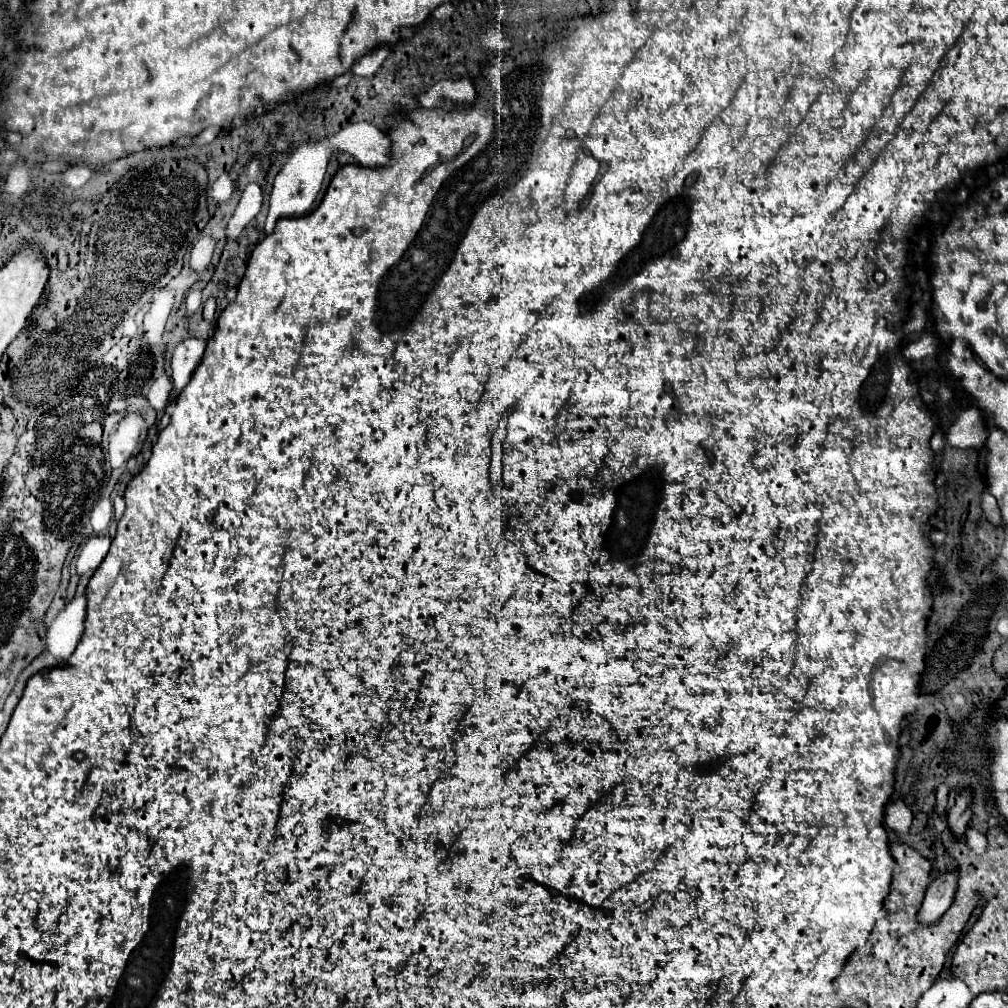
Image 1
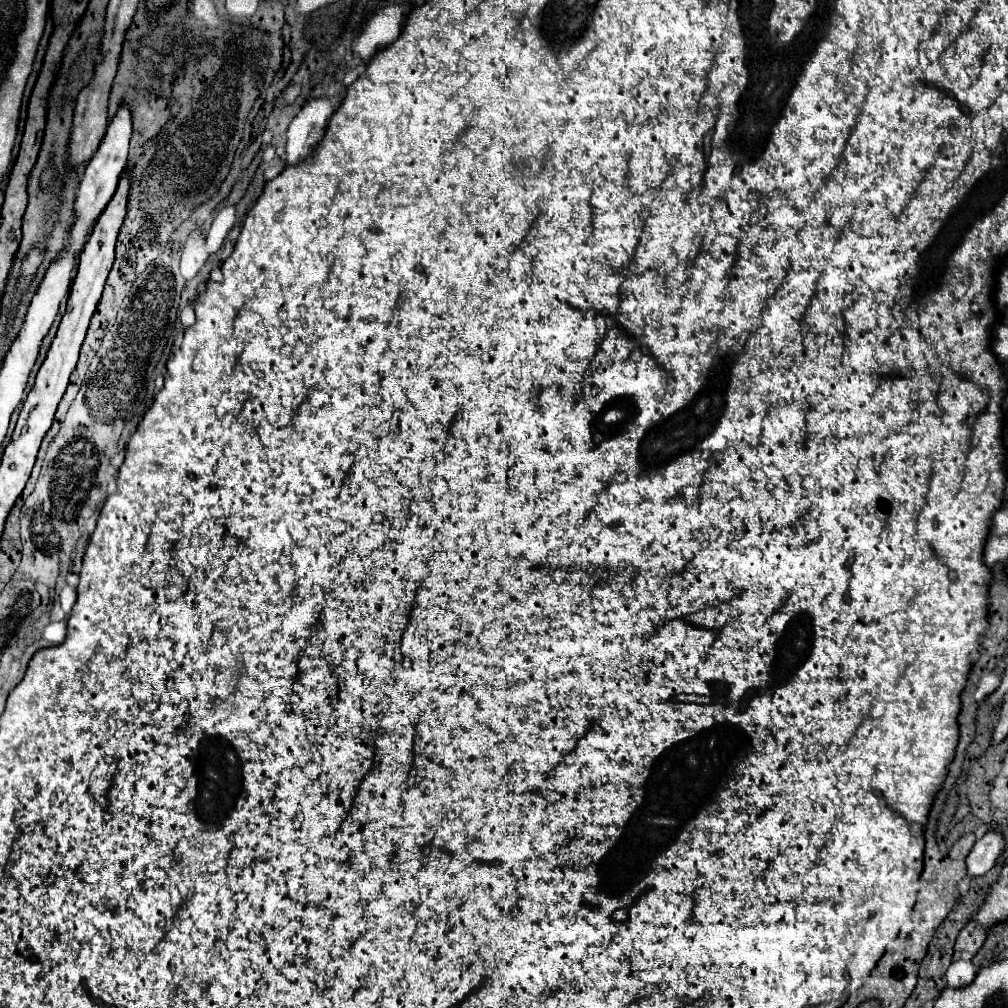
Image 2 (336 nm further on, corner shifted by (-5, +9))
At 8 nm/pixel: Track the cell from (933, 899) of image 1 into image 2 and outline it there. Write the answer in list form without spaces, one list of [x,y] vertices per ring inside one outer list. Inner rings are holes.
[[[988,832],[982,838],[978,838],[966,858],[968,876],[976,878],[986,874],[996,864],[1002,850],[1004,850],[1004,840],[998,832]]]

